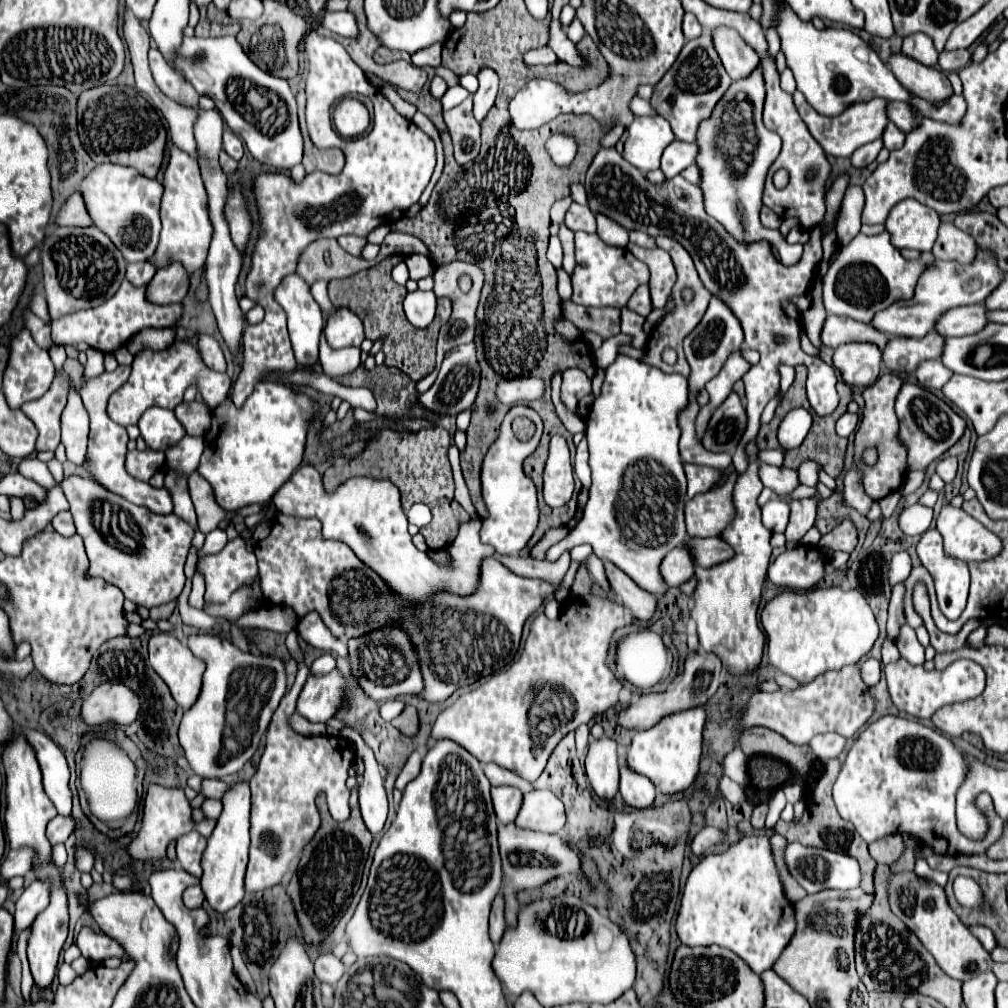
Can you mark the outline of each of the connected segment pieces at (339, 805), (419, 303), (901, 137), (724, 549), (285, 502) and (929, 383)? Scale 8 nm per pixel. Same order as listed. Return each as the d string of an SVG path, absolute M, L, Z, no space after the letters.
M297 629L287 633L287 649L291 657L297 661L297 679L291 691L279 703L267 733L267 745L259 763L257 773L251 779L251 815L249 861L245 875L245 891L253 893L259 889L275 887L283 875L289 871L289 865L301 849L311 841L315 831L319 829L319 811L315 799L319 793L327 795L329 811L335 819L347 819L351 813L349 807L349 789L345 787L347 769L353 763L355 751L349 741L343 737L303 737L295 733L287 725L287 717L295 711L295 701L303 683L309 677L309 667L305 665L305 657L301 647L297 645Z
M413 291L405 297L405 315L411 325L415 327L427 327L435 317L435 305L437 297L433 291Z
M887 125L887 129L885 129L885 133L883 133L883 143L885 143L885 147L889 149L889 151L893 151L893 149L899 149L899 147L903 147L903 143L905 143L905 133L901 131L901 129L895 129L895 125Z
M687 539L687 545L691 547L693 555L695 555L695 563L699 567L713 567L723 559L731 559L733 557L733 549L723 541L723 539Z
M299 467L289 483L282 485L273 497L279 513L295 517L317 517L323 523L323 537L347 543L353 553L371 567L389 587L393 595L401 599L399 611L415 613L433 595L455 593L469 597L479 587L483 559L495 555L491 545L479 541L479 519L465 523L459 529L459 537L447 547L449 561L437 563L427 551L419 551L407 531L407 517L401 509L399 489L387 479L351 477L339 485L333 493L325 493L322 476L315 467Z
M925 361L917 367L919 385L925 389L941 389L951 377L953 373L941 361Z

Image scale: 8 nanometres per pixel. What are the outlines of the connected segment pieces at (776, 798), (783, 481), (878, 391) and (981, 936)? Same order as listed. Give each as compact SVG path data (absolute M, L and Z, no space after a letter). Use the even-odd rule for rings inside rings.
M779 789L779 791L773 795L773 799L769 801L769 815L767 815L767 825L765 825L769 833L773 833L773 827L775 827L775 823L779 821L779 813L783 811L783 805L785 805L785 803L783 803L781 797L785 797L785 795L783 795L783 791Z
M763 463L759 469L759 477L765 487L773 489L779 497L787 497L799 487L799 477L797 469L787 469L787 467L773 467Z
M887 373L887 375L881 375L871 387L863 391L865 409L863 409L863 419L859 423L859 429L855 433L855 457L859 457L859 453L863 453L863 449L869 449L869 447L877 451L877 463L863 467L863 487L873 501L879 501L889 493L899 491L907 475L907 447L903 445L903 441L899 441L899 421L893 409L895 397L901 385L903 381L897 375Z
M977 925L977 927L971 927L971 933L975 933L975 937L983 943L983 947L985 947L987 951L993 951L993 949L997 947L997 941L995 941L995 935L991 933L991 929Z

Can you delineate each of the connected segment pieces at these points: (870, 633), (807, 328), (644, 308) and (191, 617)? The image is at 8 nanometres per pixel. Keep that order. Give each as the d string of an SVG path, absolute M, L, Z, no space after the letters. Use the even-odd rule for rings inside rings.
M817 587L809 593L783 591L765 605L761 625L767 633L769 663L801 683L813 681L827 669L855 665L871 651L879 635L865 597L859 591L843 591L841 587Z
M819 279L811 287L811 297L813 297L813 303L803 313L803 331L807 333L807 337L811 339L811 343L815 347L819 347L821 345L821 331L823 331L825 317L827 317L823 305L821 305L821 283L819 283Z
M641 285L641 287L639 287L635 293L633 293L633 297L629 299L627 307L629 307L629 309L633 309L635 313L639 313L639 315L647 317L647 315L651 313L651 297L649 297L649 285Z
M187 580L181 595L178 597L178 609L185 625L197 628L202 633L210 633L213 627L219 626L222 631L229 629L229 622L222 618L212 617L205 612L193 608L188 603L192 581Z

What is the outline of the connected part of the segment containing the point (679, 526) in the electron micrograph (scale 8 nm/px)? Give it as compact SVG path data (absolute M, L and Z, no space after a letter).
M617 355L617 359L607 367L607 377L605 377L605 383L603 383L603 389L601 389L601 395L595 399L593 403L593 409L591 409L591 415L587 417L587 429L585 429L585 435L587 435L587 441L589 441L589 467L593 471L593 485L589 489L589 501L585 505L585 511L583 511L583 519L575 525L575 529L563 539L559 541L557 545L553 545L553 551L547 553L547 561L555 561L559 559L561 553L573 549L575 545L581 545L581 543L589 543L595 551L595 555L599 559L607 559L611 563L615 563L619 569L623 569L639 587L643 587L645 591L653 593L653 595L665 595L667 591L667 583L663 581L663 575L659 573L659 561L663 561L663 557L675 549L677 545L681 545L685 539L687 539L687 529L685 529L685 521L683 521L683 509L685 509L685 497L687 497L687 481L685 481L685 473L683 473L683 461L681 461L681 455L679 455L679 413L683 413L683 409L687 409L689 405L689 385L687 385L687 377L679 375L679 373L673 373L673 375L667 375L663 373L661 369L655 369L651 365L643 365L641 361L637 359L631 359L627 355Z

